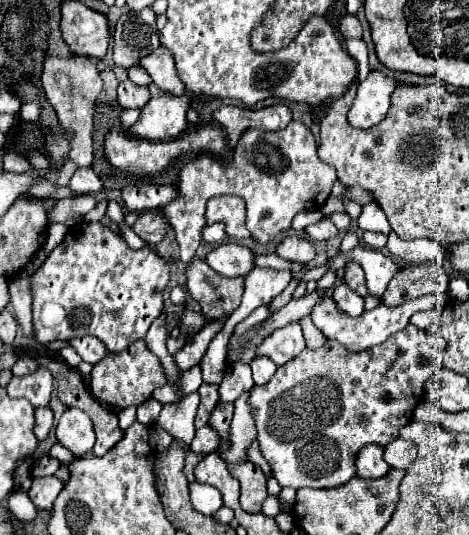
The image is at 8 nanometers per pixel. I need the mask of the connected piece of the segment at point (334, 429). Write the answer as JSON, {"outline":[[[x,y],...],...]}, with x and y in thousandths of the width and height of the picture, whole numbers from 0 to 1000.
{"outline":[[[870,607],[866,615],[832,626],[814,645],[797,645],[797,649],[776,652],[776,656],[751,660],[738,649],[729,649],[721,637],[704,634],[682,652],[648,652],[627,675],[614,675],[610,682],[593,686],[588,697],[580,701],[580,708],[567,720],[554,720],[554,723],[542,723],[535,729],[531,746],[539,776],[546,779],[554,843],[559,843],[559,854],[576,865],[588,899],[601,910],[627,910],[627,914],[644,914],[644,910],[670,910],[670,914],[682,910],[682,914],[695,914],[695,910],[725,910],[725,907],[742,903],[759,888],[759,869],[755,865],[759,865],[763,843],[776,832],[785,832],[785,828],[810,828],[814,836],[823,836],[832,824],[840,824],[849,817],[849,806],[878,787],[883,761],[891,757],[891,750],[904,746],[904,716],[925,701],[925,690],[942,686],[942,664],[947,664],[947,637],[942,637],[942,630],[913,626],[908,619],[900,619],[900,615],[883,611],[883,607]]]}

